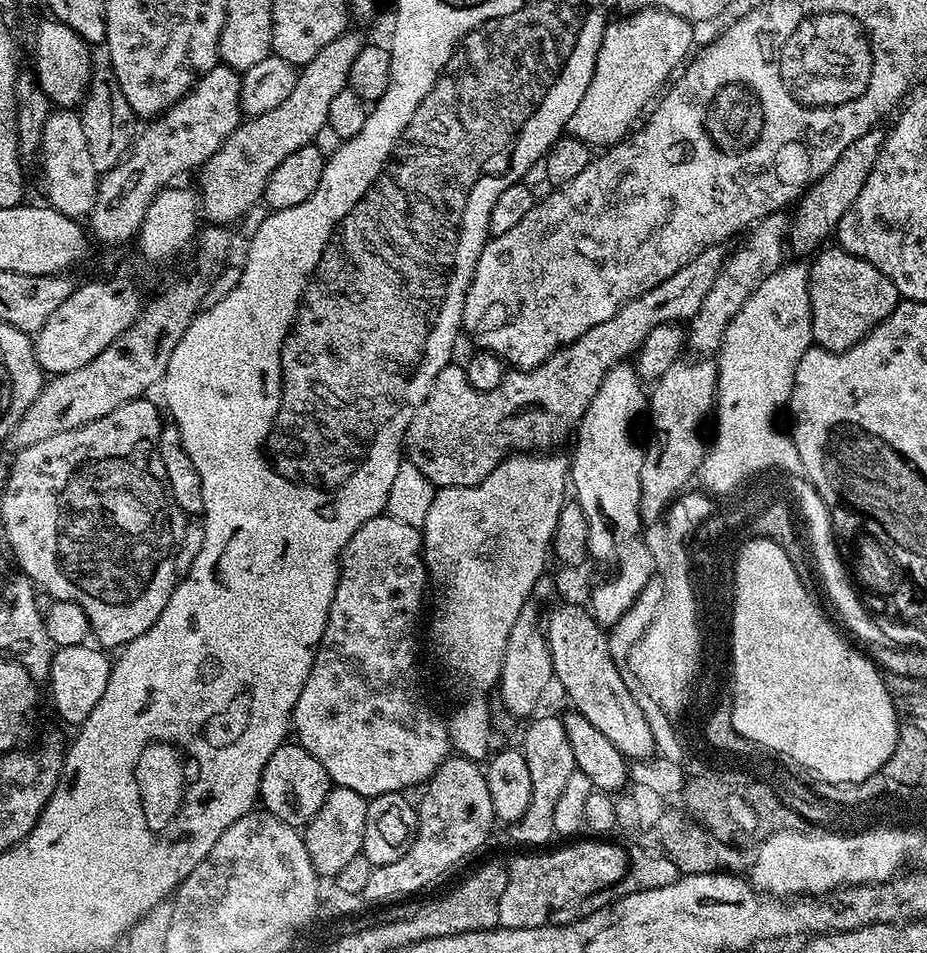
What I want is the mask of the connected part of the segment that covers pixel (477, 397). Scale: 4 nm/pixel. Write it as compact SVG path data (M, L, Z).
M720 246L702 250L702 254L686 262L686 266L678 270L678 274L654 286L654 290L626 302L618 310L618 314L614 314L614 318L598 322L598 326L586 330L586 334L579 336L572 344L561 346L553 356L546 358L546 362L542 362L536 368L509 371L504 381L494 390L474 390L463 367L456 362L448 364L442 370L442 374L434 378L430 394L424 399L422 406L418 406L414 418L410 418L410 426L404 432L403 455L410 462L414 462L414 466L418 466L418 470L422 470L422 474L426 474L426 478L430 478L430 482L437 488L461 488L482 482L482 478L489 476L509 454L528 454L533 450L555 449L552 448L555 444L560 444L567 436L569 439L573 435L576 425L586 414L586 406L590 406L594 394L598 394L602 378L606 378L606 374L614 366L635 357L642 342L646 342L646 334L650 334L650 330L654 330L659 324L690 322L694 314L698 314L706 294L714 286L714 278L718 278L724 266L724 250Z

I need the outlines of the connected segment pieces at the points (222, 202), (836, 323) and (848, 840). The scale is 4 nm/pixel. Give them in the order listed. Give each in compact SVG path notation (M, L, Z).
M345 31L344 35L334 38L330 46L318 50L309 64L299 69L294 90L290 95L267 114L245 119L222 142L222 146L201 167L198 202L201 215L214 226L228 226L240 219L256 202L263 199L266 182L276 166L294 150L313 143L316 135L328 126L330 101L348 86L348 74L362 40Z
M839 246L831 247L817 251L808 268L812 338L815 347L845 352L865 340L901 303L902 297L882 270Z
M879 826L873 832L856 832L853 836L797 830L774 833L755 849L756 861L754 858L750 864L750 883L758 892L781 898L824 896L853 884L882 884L905 867L901 856L909 841L895 834L897 832L890 832L886 826Z

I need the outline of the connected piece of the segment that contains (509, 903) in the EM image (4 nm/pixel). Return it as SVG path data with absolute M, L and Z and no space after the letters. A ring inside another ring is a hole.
M576 842L556 846L553 852L540 850L537 856L516 856L507 861L508 881L498 905L499 927L533 928L548 923L550 914L568 905L578 905L587 895L618 883L629 868L628 853L616 856L619 843L600 848L600 856L564 856L567 852L584 852Z

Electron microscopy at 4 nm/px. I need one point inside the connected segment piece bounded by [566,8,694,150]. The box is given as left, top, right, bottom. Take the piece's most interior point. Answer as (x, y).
(637, 55)

